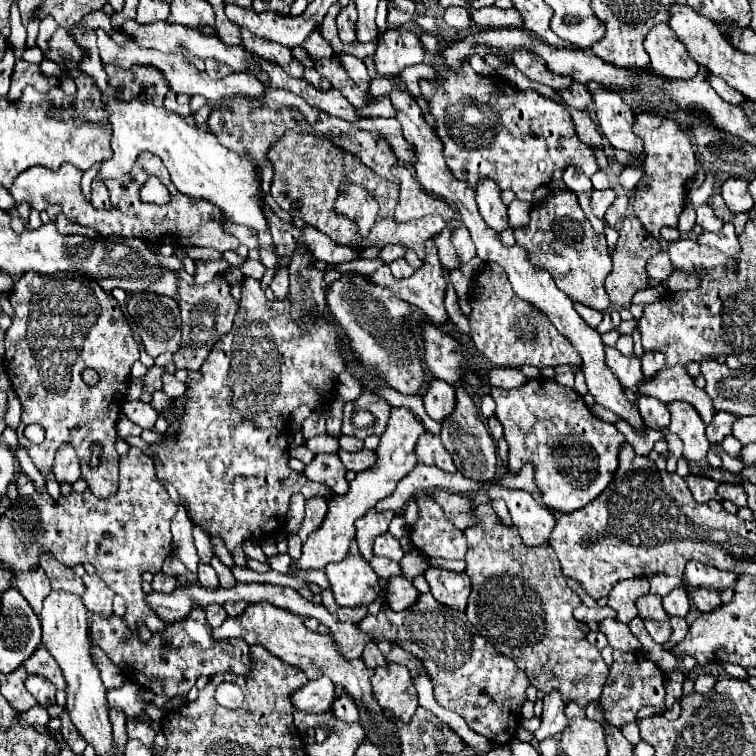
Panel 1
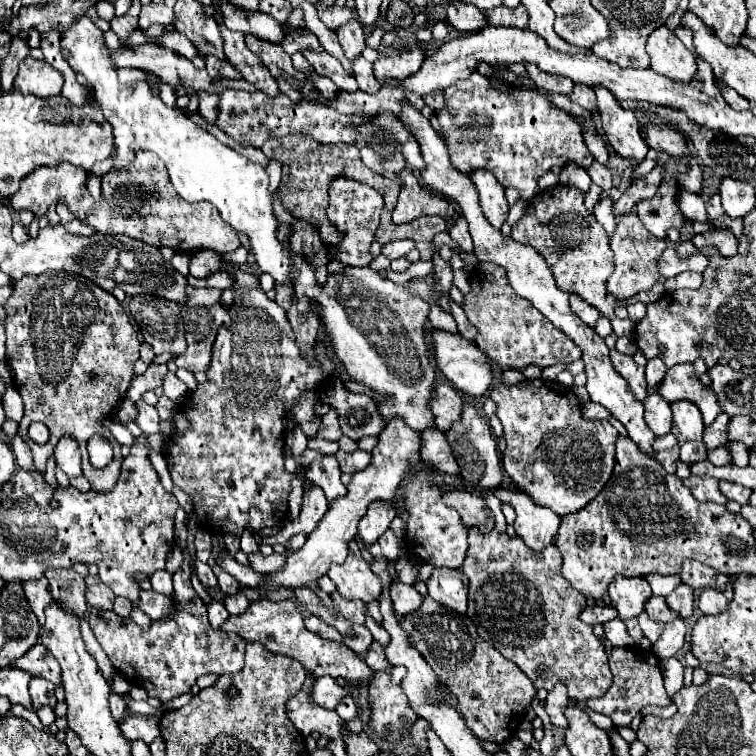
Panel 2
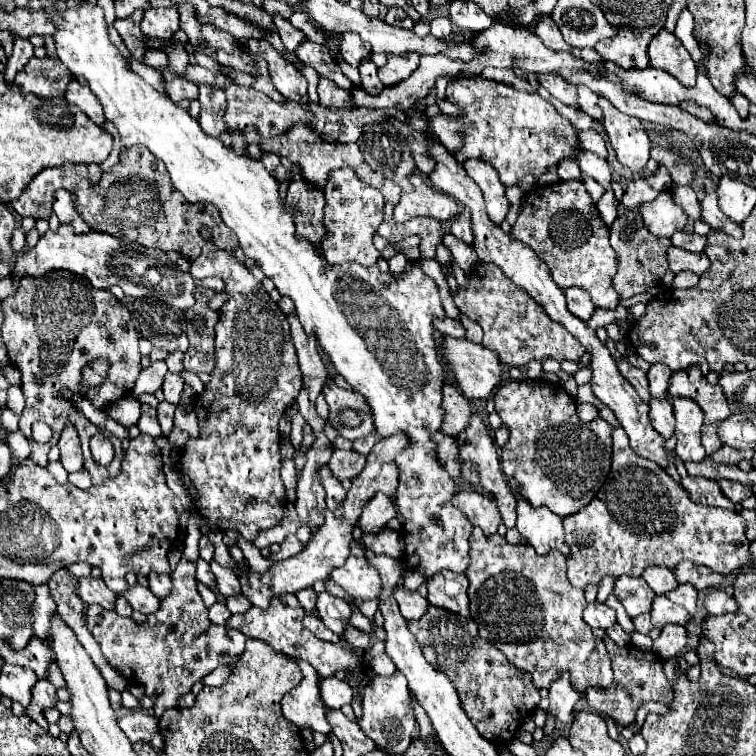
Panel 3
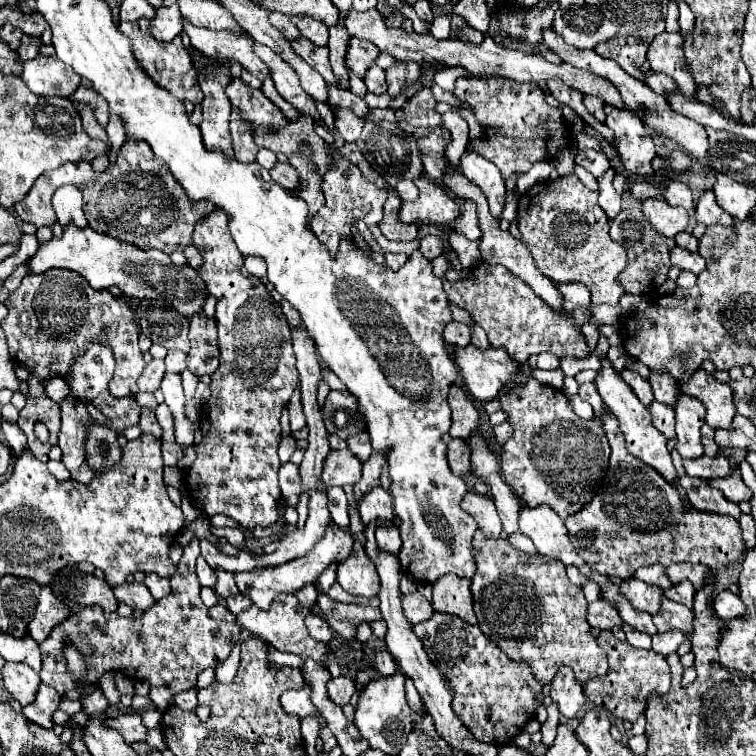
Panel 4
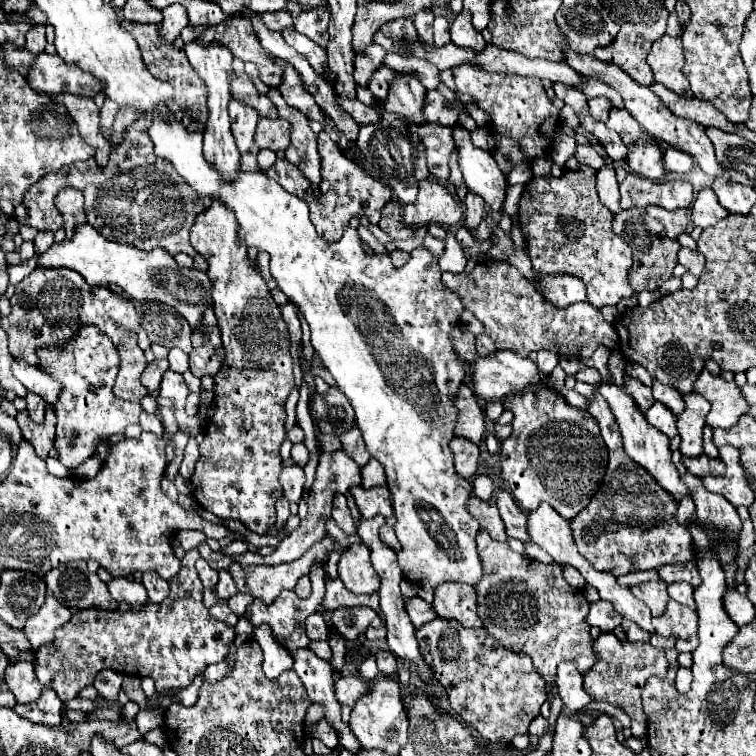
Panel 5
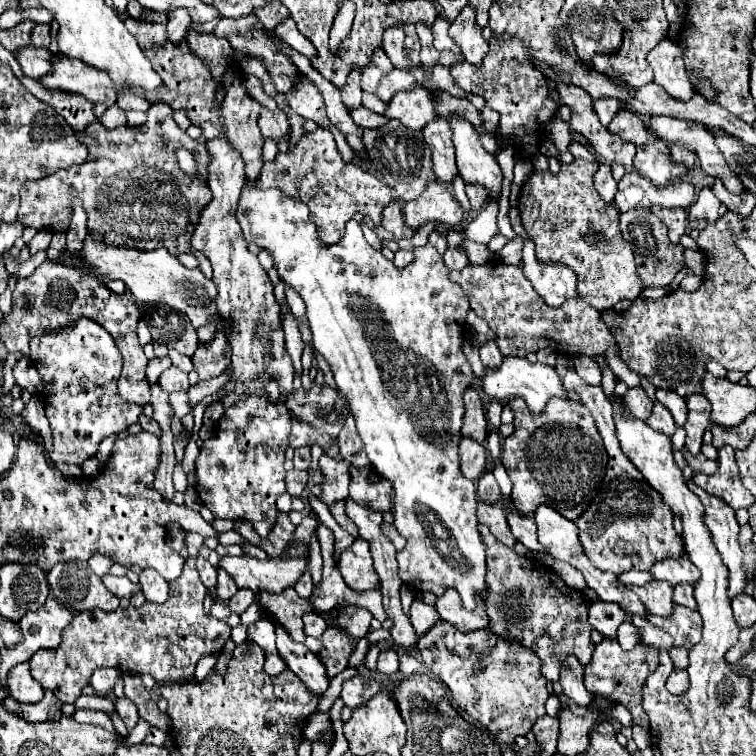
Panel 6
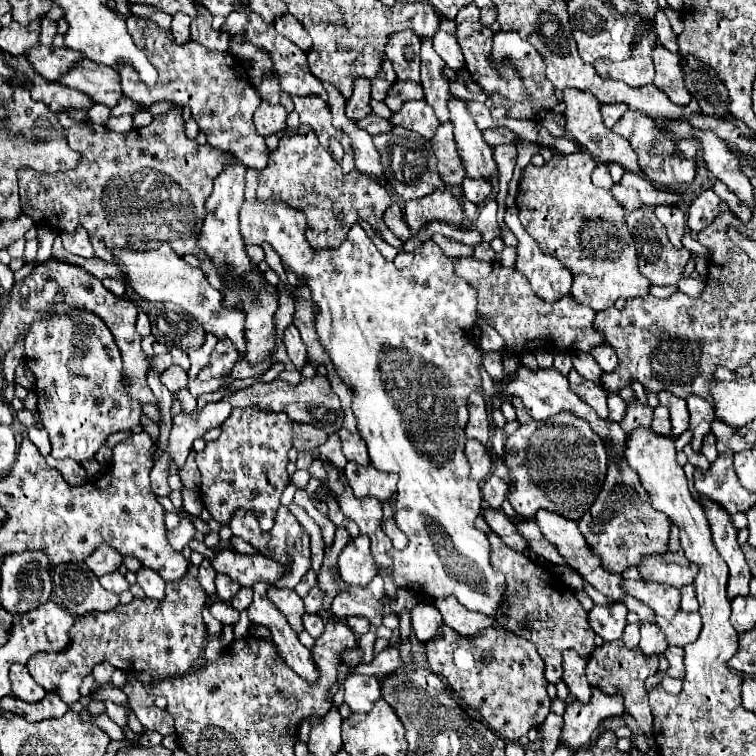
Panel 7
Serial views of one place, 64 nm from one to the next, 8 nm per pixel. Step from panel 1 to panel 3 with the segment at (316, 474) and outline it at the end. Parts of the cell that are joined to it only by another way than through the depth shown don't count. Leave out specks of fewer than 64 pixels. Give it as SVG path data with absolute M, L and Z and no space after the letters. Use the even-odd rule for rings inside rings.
M326 466L320 470L320 478L322 478L322 486L326 490L326 506L328 506L328 510L332 510L334 516L342 518L342 514L344 514L342 512L342 500L346 496L346 490L342 488L342 484L338 484L338 480L334 480L330 476L330 470Z

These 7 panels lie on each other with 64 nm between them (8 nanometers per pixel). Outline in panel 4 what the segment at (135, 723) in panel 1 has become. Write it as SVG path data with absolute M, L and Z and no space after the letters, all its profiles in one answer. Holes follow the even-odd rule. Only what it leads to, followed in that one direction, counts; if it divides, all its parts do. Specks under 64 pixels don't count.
M120 714L116 718L108 718L106 726L118 730L128 744L142 742L146 738L146 732L148 732L138 714Z

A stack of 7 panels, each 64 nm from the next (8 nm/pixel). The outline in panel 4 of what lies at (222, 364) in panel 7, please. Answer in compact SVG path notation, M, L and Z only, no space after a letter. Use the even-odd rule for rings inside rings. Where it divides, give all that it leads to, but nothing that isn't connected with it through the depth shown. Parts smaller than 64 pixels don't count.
M198 314L190 320L190 344L188 370L196 376L214 374L220 364L220 348L214 320L208 320L204 314Z

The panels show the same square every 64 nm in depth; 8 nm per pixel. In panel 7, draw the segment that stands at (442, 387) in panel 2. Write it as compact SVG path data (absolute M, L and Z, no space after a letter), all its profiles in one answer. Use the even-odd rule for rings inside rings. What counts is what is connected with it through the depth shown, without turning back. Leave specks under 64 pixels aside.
M480 392L470 394L468 408L470 408L470 420L466 426L466 438L474 438L474 440L480 440L482 444L488 444L492 432L490 432L486 400L482 398Z

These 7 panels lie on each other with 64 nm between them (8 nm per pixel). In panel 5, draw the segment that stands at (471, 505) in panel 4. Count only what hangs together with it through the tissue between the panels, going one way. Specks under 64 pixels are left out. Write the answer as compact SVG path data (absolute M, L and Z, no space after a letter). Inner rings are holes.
M476 496L470 498L470 504L468 504L472 516L480 522L480 526L490 532L490 536L494 540L500 540L500 542L506 542L508 540L508 534L506 534L506 528L504 528L504 522L498 514L498 508L496 504L490 504L490 502L482 502L478 500Z

